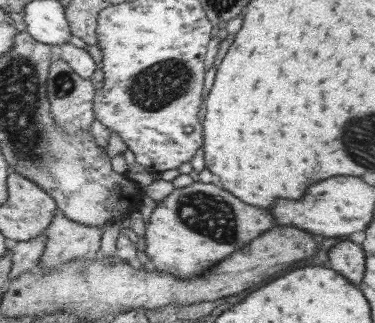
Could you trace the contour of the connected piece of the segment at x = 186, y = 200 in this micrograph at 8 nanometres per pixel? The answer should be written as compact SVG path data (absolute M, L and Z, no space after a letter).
M198 181L174 189L157 203L145 224L145 251L153 268L176 275L178 279L196 279L274 225L276 219L266 209L246 205L226 189Z

